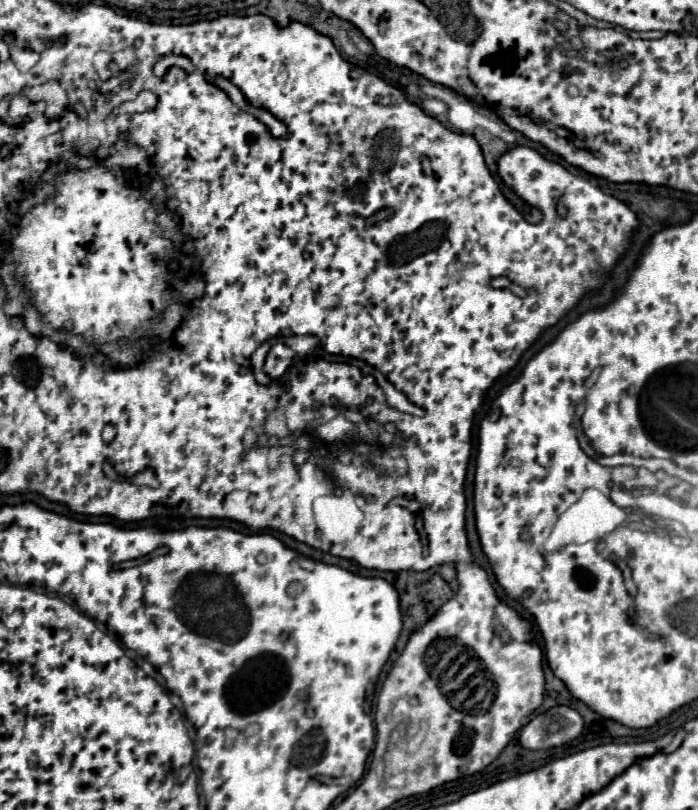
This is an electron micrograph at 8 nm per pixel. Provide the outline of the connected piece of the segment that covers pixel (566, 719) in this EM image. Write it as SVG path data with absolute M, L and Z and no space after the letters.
M558 705L538 713L528 725L524 725L518 743L530 751L550 749L576 739L582 733L582 727L584 719L576 709Z

